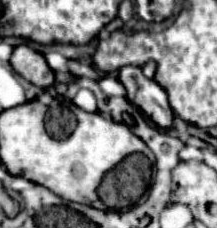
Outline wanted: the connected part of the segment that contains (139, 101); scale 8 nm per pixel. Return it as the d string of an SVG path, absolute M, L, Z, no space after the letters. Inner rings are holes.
M122 67L118 79L124 85L126 97L132 105L140 107L158 127L166 129L172 125L174 115L168 105L166 91L156 81L146 79L140 67Z

